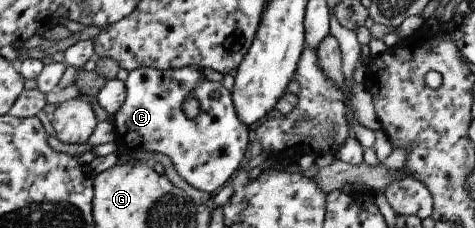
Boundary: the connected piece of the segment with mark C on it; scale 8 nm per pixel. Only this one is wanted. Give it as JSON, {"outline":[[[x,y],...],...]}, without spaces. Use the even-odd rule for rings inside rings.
{"outline":[[[139,67],[127,71],[124,87],[126,97],[120,109],[110,118],[114,125],[116,147],[122,151],[135,152],[142,157],[154,152],[161,153],[170,159],[174,171],[199,191],[206,191],[214,195],[222,186],[226,185],[240,168],[240,163],[247,157],[252,130],[247,128],[236,117],[236,111],[231,100],[231,91],[226,90],[222,83],[204,79],[196,67],[182,67],[182,69],[157,70],[156,68]],[[188,95],[194,95],[199,103],[199,114],[193,119],[187,119],[182,109],[182,103]]]}

